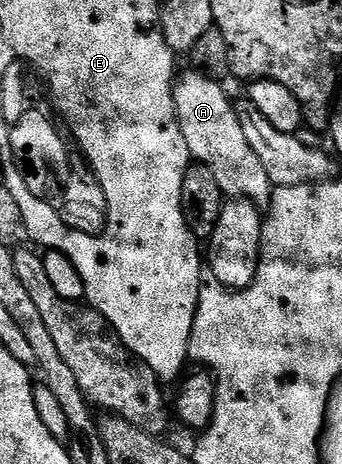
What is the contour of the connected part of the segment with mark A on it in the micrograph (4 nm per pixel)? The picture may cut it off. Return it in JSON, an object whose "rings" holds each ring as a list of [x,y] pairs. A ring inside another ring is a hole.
{"rings":[[[198,71],[190,72],[180,72],[175,78],[175,110],[192,158],[213,171],[224,198],[246,199],[260,207],[270,205],[271,180],[261,159],[257,159],[257,151],[253,151],[249,139],[245,139],[245,130],[241,127],[241,119],[237,119],[232,98],[227,98],[216,78]]]}

